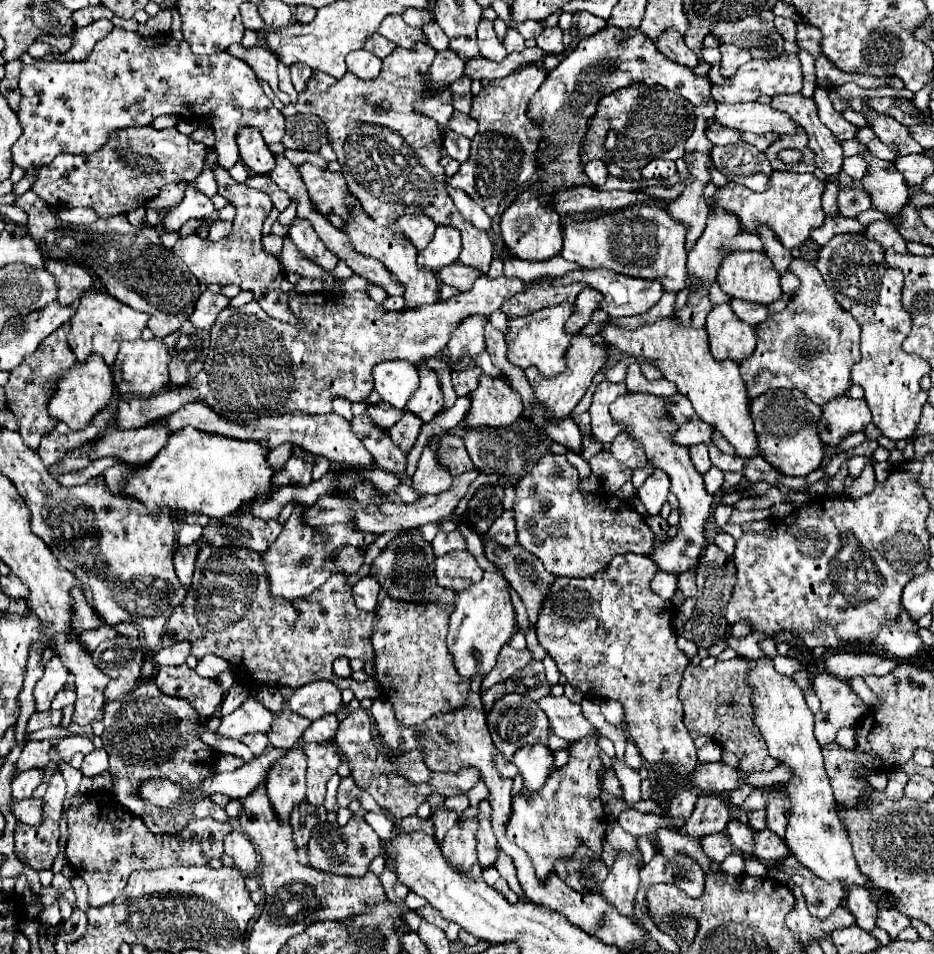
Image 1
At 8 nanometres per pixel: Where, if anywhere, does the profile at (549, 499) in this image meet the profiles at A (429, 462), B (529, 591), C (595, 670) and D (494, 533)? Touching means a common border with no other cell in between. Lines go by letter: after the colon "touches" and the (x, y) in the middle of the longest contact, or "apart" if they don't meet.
A: apart
B: touches (537, 558)
C: touches (604, 567)
D: touches (514, 526)

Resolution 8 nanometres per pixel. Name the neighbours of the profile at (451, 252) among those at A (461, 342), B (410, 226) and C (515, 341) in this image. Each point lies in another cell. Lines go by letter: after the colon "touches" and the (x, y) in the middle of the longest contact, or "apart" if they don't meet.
A: apart
B: touches (431, 239)
C: apart

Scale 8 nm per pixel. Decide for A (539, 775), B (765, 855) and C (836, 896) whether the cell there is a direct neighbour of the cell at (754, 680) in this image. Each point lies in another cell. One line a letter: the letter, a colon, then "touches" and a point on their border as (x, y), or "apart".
A: apart
B: touches (787, 845)
C: touches (831, 882)

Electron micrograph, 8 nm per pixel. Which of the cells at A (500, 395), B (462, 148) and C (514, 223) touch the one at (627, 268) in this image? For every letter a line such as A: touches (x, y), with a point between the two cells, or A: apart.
A: apart
B: apart
C: touches (562, 236)

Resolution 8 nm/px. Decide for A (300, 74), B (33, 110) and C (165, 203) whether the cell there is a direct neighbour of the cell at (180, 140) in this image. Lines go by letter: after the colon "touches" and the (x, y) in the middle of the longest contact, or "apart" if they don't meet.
A: apart
B: touches (97, 148)
C: touches (162, 187)

